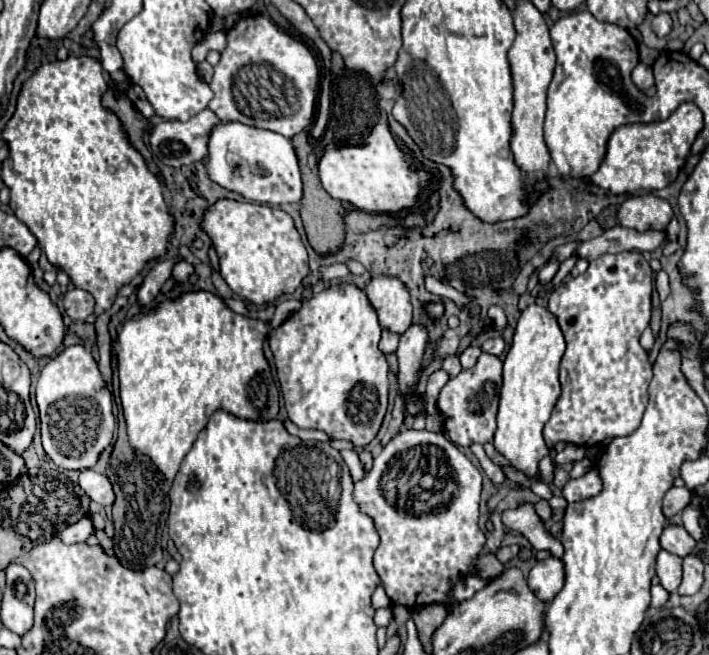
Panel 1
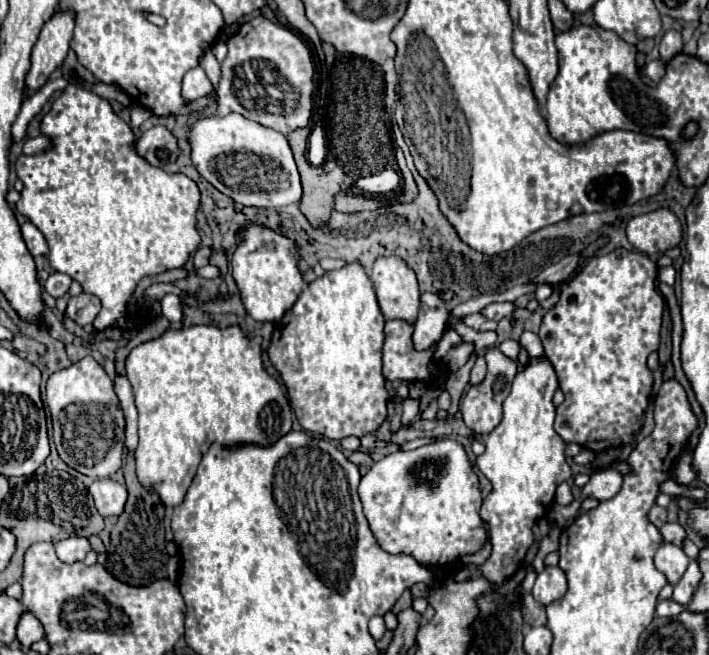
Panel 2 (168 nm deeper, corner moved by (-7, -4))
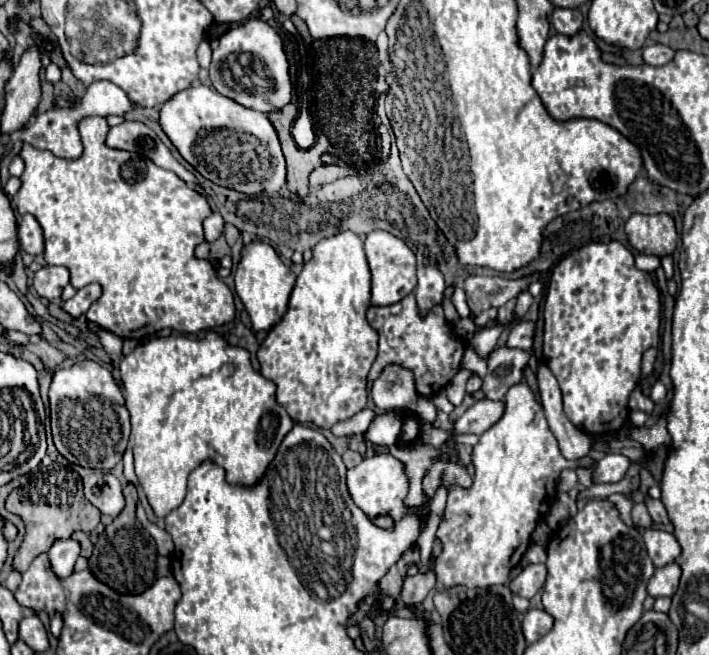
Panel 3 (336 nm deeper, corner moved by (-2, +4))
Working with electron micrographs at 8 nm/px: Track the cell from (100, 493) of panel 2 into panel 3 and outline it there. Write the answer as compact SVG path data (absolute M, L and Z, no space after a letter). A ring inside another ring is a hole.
M96 471L84 481L84 495L86 499L96 505L104 515L118 517L124 509L124 495L122 485L112 473Z

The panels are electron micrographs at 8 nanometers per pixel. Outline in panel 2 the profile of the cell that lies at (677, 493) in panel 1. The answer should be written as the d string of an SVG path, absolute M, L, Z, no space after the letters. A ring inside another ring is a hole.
M661 505L651 507L651 511L649 511L649 519L651 519L651 523L655 523L657 527L665 525L665 523L667 523L667 507L661 507Z

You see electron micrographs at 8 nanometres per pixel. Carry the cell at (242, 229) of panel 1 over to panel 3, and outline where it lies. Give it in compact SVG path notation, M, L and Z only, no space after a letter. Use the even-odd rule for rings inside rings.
M248 243L242 249L242 259L236 267L234 281L236 281L236 293L242 299L256 333L258 331L270 331L276 323L282 321L284 313L288 311L288 299L290 299L290 293L294 289L296 275L292 273L290 267L286 267L280 261L278 253L270 245Z

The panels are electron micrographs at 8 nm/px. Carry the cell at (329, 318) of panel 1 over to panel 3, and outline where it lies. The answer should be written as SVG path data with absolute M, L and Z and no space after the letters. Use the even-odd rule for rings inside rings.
M342 231L342 233L336 233L332 237L326 237L326 239L318 241L312 247L312 261L304 263L304 269L298 275L298 281L296 281L296 287L292 291L290 305L288 305L288 311L286 311L284 319L276 327L270 329L270 333L260 343L258 353L256 353L258 361L260 361L260 373L276 385L276 401L288 411L288 415L294 421L298 421L298 423L312 423L312 425L316 425L320 429L330 429L334 423L344 421L344 419L352 417L354 413L358 413L358 411L362 411L366 407L366 399L368 399L366 375L370 371L370 365L376 359L376 353L378 353L378 335L374 335L374 329L366 323L366 309L368 307L370 307L370 269L368 269L368 263L366 263L362 239L356 233L352 233L352 231Z

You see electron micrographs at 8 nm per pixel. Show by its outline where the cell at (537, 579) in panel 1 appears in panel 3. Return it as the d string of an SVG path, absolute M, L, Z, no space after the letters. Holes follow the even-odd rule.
M528 565L508 583L508 587L512 593L520 597L532 599L542 589L544 581L546 581L546 565Z

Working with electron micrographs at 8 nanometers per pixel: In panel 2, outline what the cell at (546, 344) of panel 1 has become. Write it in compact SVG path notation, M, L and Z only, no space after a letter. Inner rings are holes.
M531 357L527 367L513 379L509 397L503 401L503 421L487 435L485 453L477 457L479 471L491 481L493 491L483 501L481 519L489 525L493 551L479 567L483 577L493 583L507 581L521 565L531 547L531 525L551 507L559 483L571 477L565 461L565 441L555 433L553 395L559 387L555 367L547 357Z

